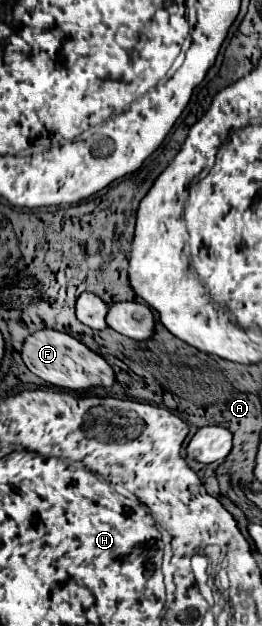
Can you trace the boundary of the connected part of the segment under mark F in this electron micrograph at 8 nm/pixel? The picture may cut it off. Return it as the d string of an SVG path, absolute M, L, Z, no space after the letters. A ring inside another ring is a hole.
M40 329L24 339L20 355L22 355L24 365L34 375L62 389L88 389L88 387L98 387L98 385L110 387L114 383L112 367L100 355L92 353L86 345L70 337L68 333L60 333L54 329Z

